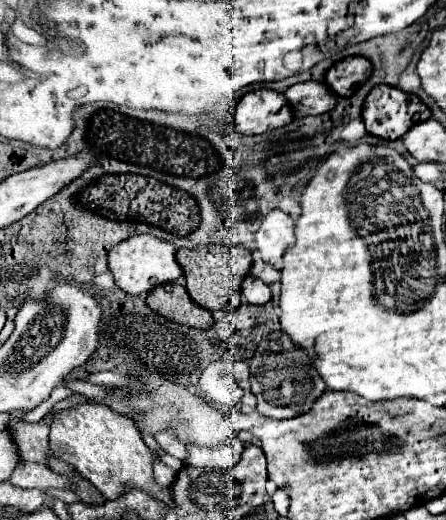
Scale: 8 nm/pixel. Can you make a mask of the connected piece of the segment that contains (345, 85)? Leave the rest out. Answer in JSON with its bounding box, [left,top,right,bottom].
[325,56,371,96]

